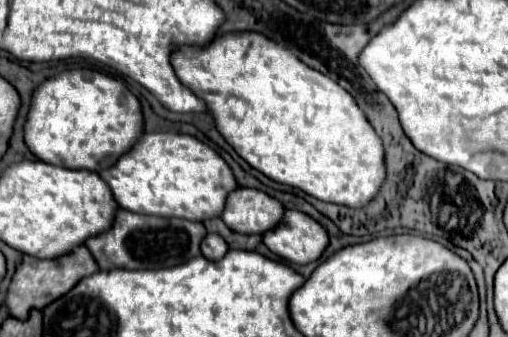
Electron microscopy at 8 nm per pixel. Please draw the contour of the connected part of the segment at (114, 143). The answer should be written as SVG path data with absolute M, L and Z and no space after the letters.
M88 68L65 70L38 85L32 95L32 109L24 129L26 145L40 161L88 171L110 167L122 151L134 147L138 135L144 135L140 101L122 80Z

